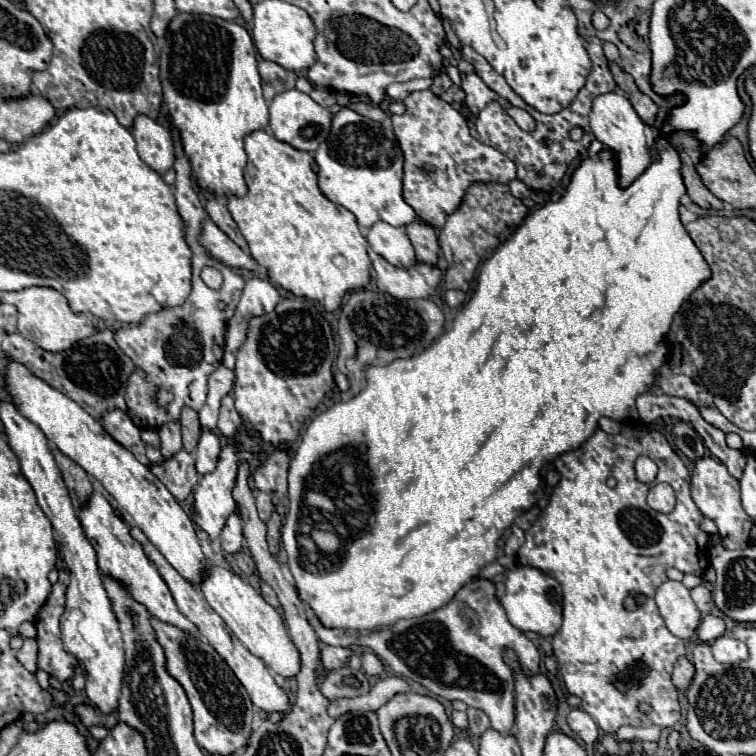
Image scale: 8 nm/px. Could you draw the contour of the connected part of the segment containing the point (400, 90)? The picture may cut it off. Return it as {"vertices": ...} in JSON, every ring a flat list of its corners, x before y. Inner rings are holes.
{"vertices":[[419,78,419,80,409,80,409,82,401,82,401,84,391,84,387,88,387,96,393,100,403,100,407,98,411,92,415,90,427,90,431,86,431,78]]}

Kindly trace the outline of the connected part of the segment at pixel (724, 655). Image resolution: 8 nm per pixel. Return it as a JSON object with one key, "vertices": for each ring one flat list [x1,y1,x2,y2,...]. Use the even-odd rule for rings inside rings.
{"vertices":[[723,634,723,636,719,636,713,644,711,644,711,648,713,648,713,656,715,656,715,660,719,660,719,662,723,662,723,664,739,664,739,662,743,662,745,658,747,658,747,646,741,642,741,640,735,640,735,638,731,638,731,636,727,636,727,634]]}

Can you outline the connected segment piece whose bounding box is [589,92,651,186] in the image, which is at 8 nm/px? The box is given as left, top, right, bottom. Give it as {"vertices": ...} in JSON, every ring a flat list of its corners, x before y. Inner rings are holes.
{"vertices":[[619,92,599,94,593,100,593,110,591,110,591,116,589,116,589,124,591,124,591,130,593,130,595,138,601,140,601,144,605,148,615,152,615,158,619,162,619,184,629,186,651,162,651,154,649,154,649,148,647,148,647,142,645,142,645,134,643,134,645,124,637,116,629,98,625,94,619,94]]}

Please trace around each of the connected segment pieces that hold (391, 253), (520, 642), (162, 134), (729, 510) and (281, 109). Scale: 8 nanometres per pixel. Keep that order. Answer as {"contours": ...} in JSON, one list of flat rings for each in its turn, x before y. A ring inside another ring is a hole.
{"contours":[[[375,222,369,228,367,242,371,244,371,248,379,256,383,256,393,266,411,268,411,266,417,264,413,244,411,244,411,240,409,240,403,226,395,228,395,226,387,224,387,222]],[[485,578,471,580,455,594,455,598,447,606,431,614,411,620,399,620,393,626,379,632,371,632,367,636,353,638,345,634,345,630,325,628,317,618,311,618,311,624,317,630,321,642,329,646,369,646,397,674,423,684,433,694,443,696,451,702,463,700,467,706,483,710,489,716,491,726,503,734,507,734,513,726,515,690,511,670,503,662,501,650,513,648,521,658,521,666,529,670,529,676,539,670,541,662,539,650,531,640,523,636,521,630,517,630,507,620,503,606,495,598,493,582],[481,628,493,628,493,638,483,638]],[[139,114,133,122,131,134,137,142,137,152,145,164,163,174,173,166,173,142,171,134,157,120]],[[711,456,699,458,695,462,695,470,691,476,691,496,693,496,693,502,697,504,697,508,701,510,701,514,711,518,717,524,721,544,727,550,749,546,749,542,751,542,749,532,753,528,753,520,745,514,745,510,741,506,739,482,727,472,727,466,723,462,719,462,717,458,711,458]],[[285,90,281,94,277,94,269,106,269,114,271,114,271,132,275,138,279,138,281,142,287,142,299,150,307,150,307,152,315,152,319,148,319,144,327,138,329,130,331,130,331,112,327,108,323,108,321,104,317,104,315,100,311,100,309,94,303,94,299,90]]]}

